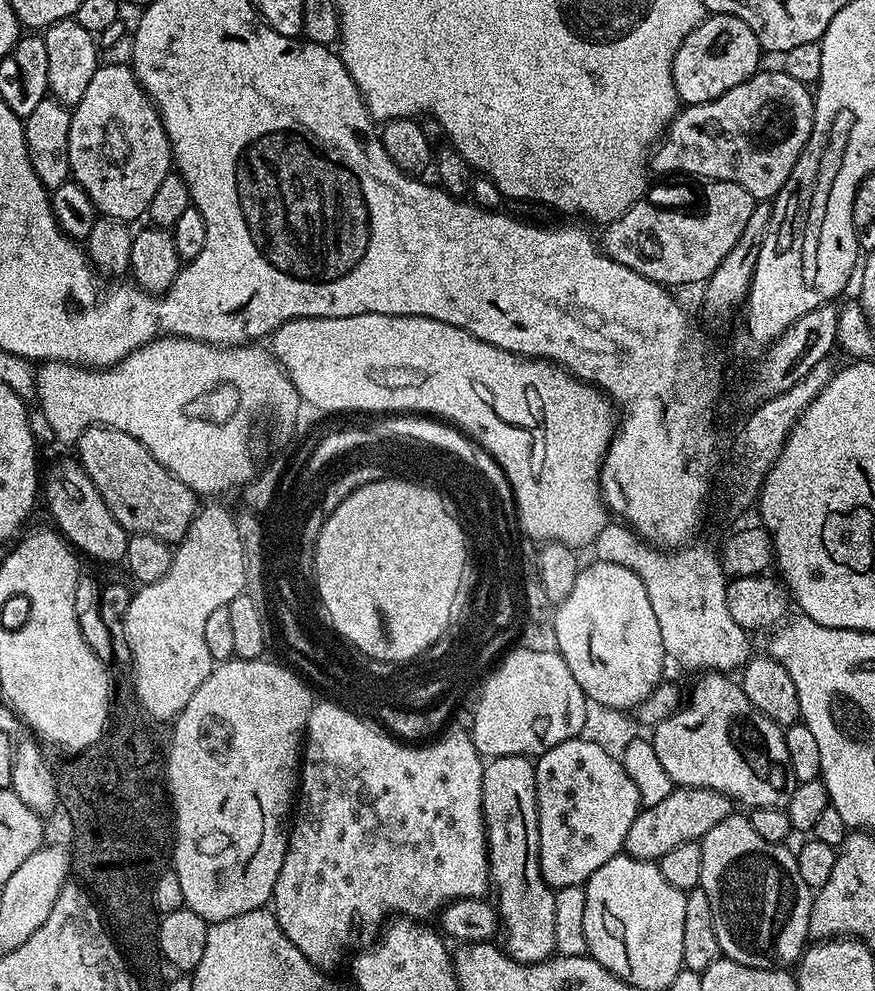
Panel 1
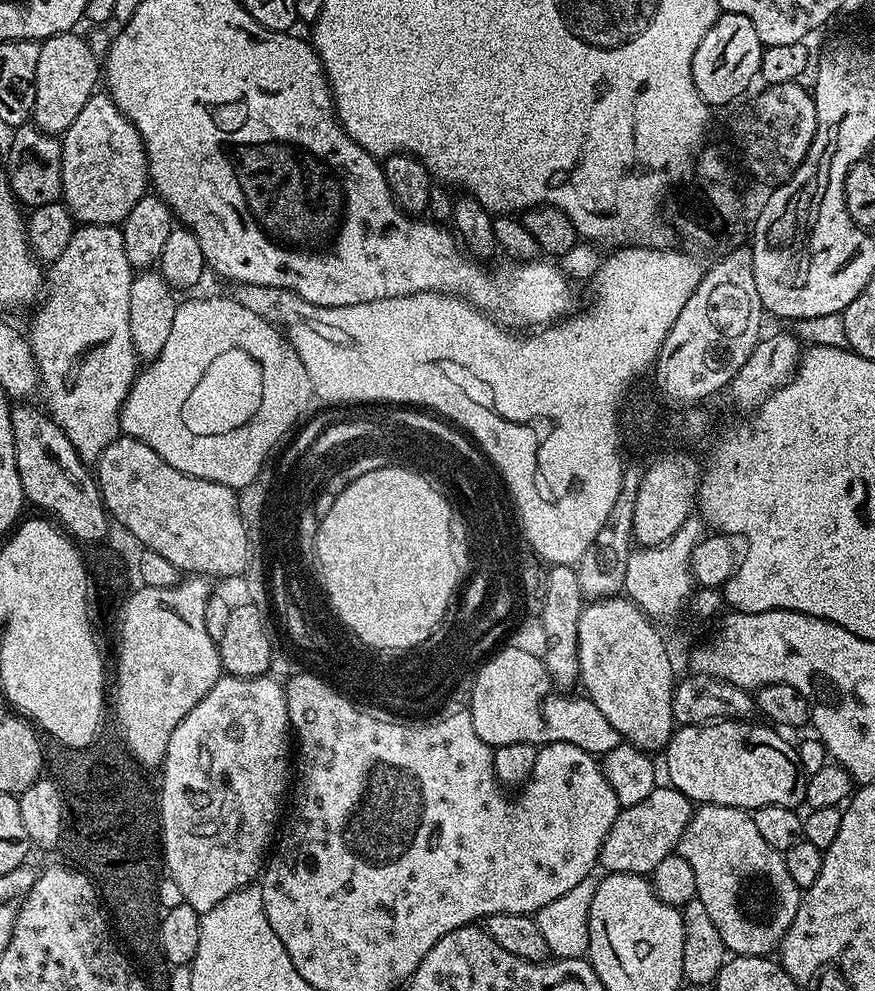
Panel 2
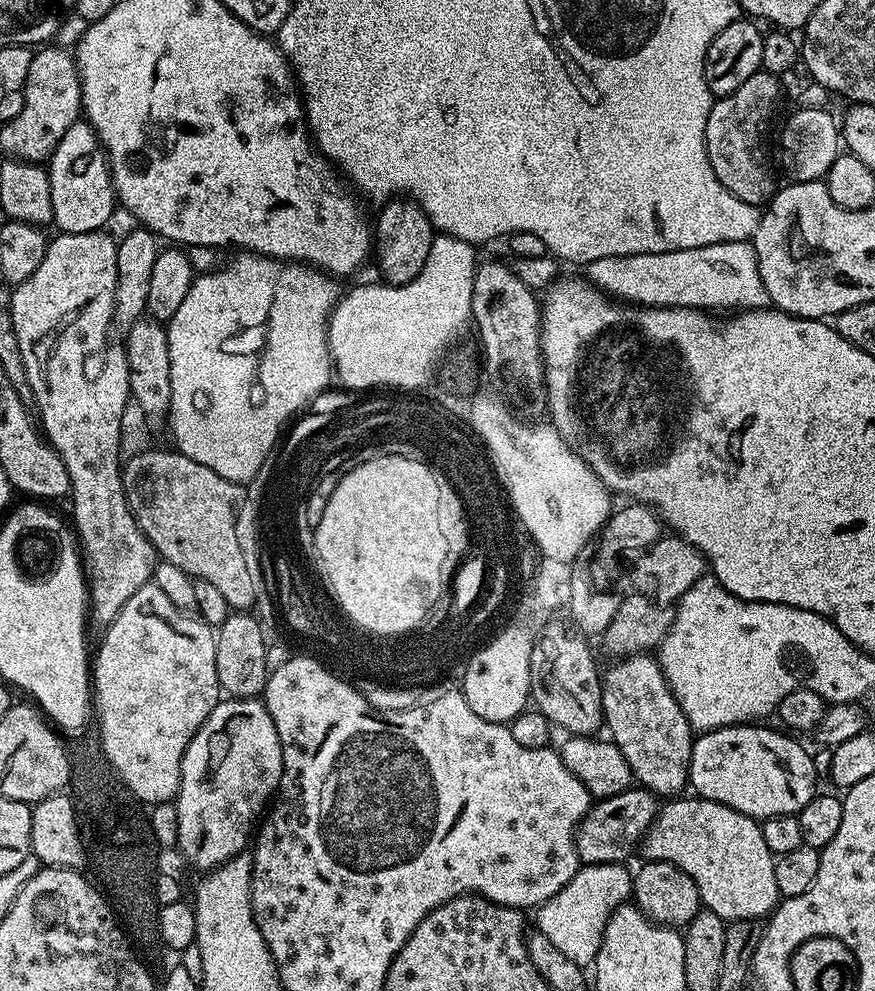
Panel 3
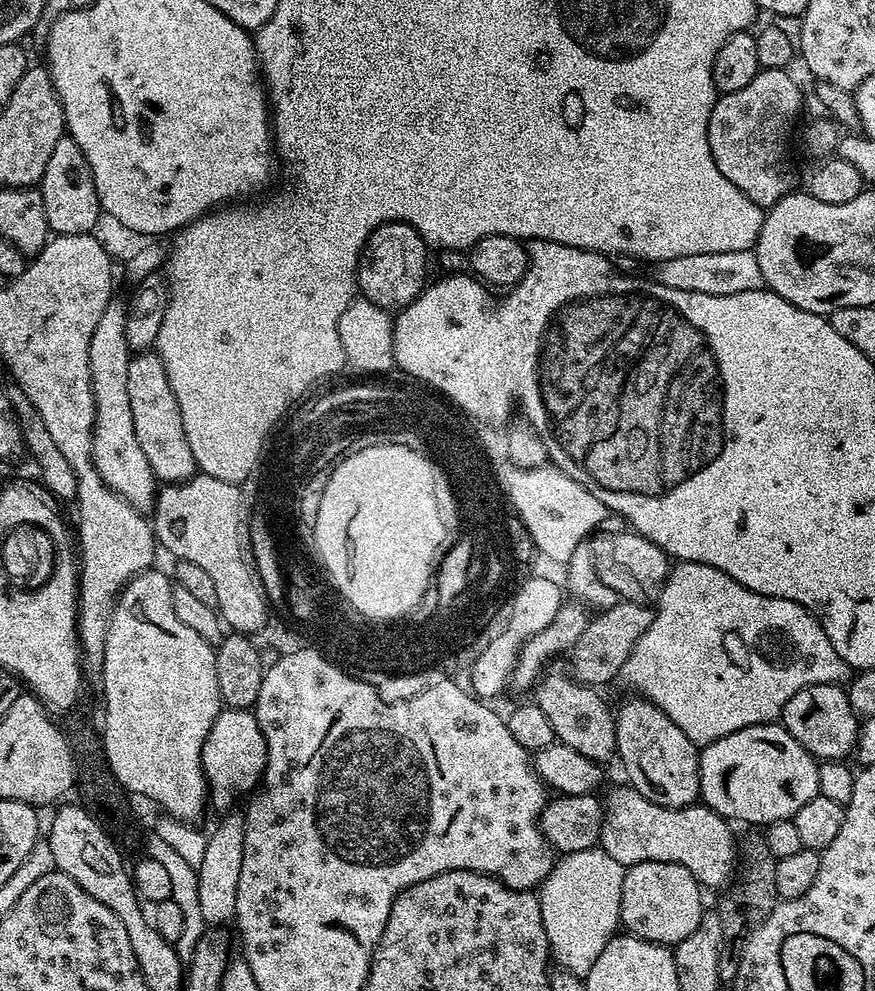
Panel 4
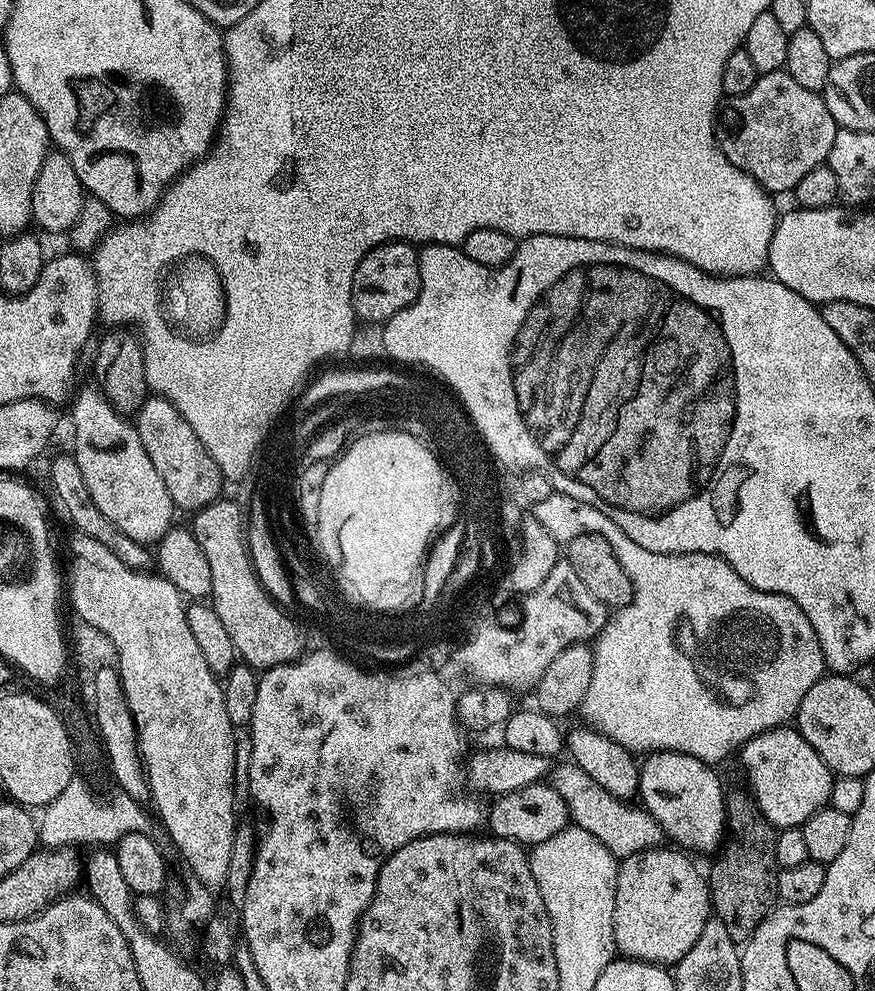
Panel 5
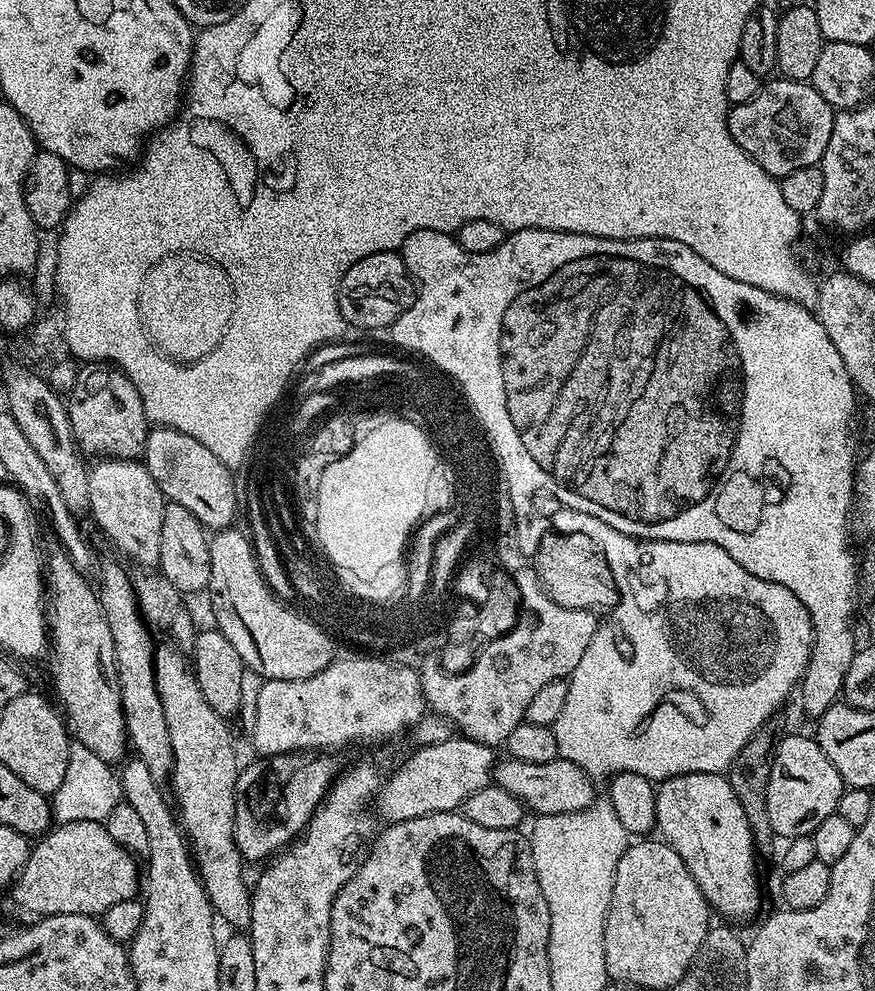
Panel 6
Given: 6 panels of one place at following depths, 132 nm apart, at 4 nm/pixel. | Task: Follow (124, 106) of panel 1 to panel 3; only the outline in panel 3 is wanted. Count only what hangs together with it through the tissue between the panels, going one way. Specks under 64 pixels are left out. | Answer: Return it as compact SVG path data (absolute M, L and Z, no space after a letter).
M78 122L62 134L62 142L46 162L50 178L50 202L54 202L52 224L61 233L99 232L117 207L116 189L112 187L112 170L104 145L96 137L92 125Z

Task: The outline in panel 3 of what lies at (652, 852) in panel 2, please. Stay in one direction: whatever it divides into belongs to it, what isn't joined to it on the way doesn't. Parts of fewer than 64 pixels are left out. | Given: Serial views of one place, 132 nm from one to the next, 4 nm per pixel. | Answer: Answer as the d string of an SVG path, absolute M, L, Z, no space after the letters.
M639 786L627 788L622 794L614 794L605 800L596 800L576 829L576 849L581 865L618 864L627 861L627 856L637 851L640 841L656 820L657 811L657 797Z

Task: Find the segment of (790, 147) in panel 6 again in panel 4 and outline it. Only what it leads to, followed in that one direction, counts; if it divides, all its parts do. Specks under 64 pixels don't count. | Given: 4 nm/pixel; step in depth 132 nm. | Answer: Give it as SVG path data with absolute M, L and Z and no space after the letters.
M782 68L763 69L750 86L723 93L710 114L708 137L718 170L762 210L797 187L795 174L784 165L784 147L800 116L800 88L790 73Z

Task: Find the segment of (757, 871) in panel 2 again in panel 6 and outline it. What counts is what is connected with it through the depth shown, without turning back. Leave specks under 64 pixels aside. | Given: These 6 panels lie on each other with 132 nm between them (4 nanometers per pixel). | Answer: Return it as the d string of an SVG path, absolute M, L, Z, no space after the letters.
M504 758L493 767L492 778L499 788L506 790L506 794L518 798L525 809L536 816L557 816L567 812L577 812L589 808L598 796L598 793L592 789L593 779L574 762L563 758L545 764Z

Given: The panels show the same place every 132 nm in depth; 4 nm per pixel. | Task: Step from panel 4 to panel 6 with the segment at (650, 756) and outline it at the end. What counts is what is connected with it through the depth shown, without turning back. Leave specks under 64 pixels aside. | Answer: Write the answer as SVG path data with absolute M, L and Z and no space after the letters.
M695 772L659 781L656 789L656 828L664 843L676 851L682 862L686 862L686 870L694 874L694 882L698 882L698 890L702 890L709 909L716 911L717 908L732 920L748 920L759 910L760 880L756 877L758 849L746 822L746 814L742 814L742 806L738 798L734 798L734 790L730 790L727 775Z

